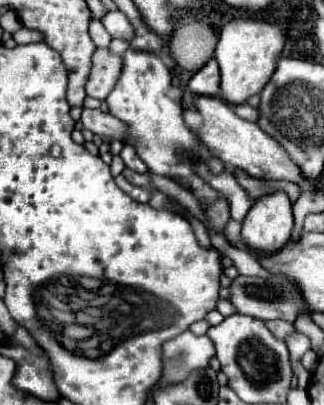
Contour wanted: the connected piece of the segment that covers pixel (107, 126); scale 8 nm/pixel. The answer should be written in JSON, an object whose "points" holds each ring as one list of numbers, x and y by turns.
{"points":[[83,108,81,114,81,126,91,130,93,134,103,134,103,136,111,136,113,140,123,140,125,136,125,124,119,122,117,118,113,118,107,112,101,110,91,110,91,108]]}

